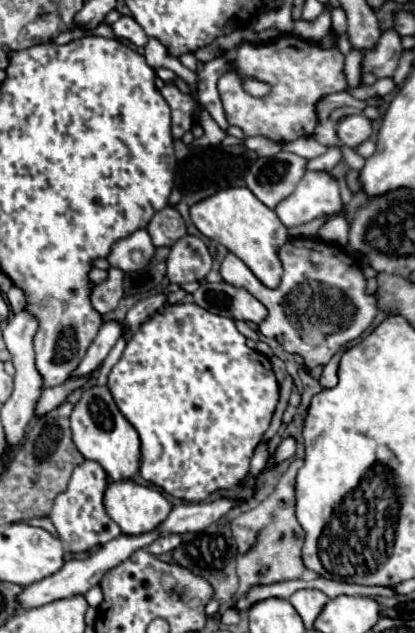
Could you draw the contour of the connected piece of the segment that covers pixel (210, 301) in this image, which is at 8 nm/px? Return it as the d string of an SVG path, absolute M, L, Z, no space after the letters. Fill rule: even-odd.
M227 282L201 284L193 298L201 308L231 320L249 320L259 324L267 316L267 308L257 298L253 298L247 290L235 288Z

